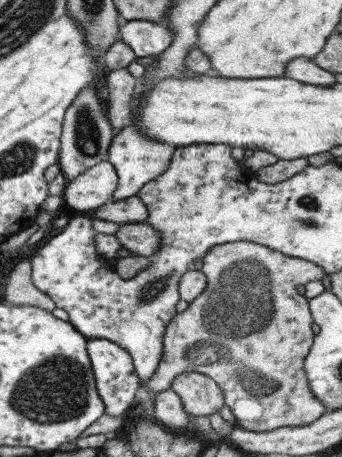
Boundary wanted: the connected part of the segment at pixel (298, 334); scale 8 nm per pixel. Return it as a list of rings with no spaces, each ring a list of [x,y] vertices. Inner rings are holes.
[[[234,241],[231,244],[215,245],[211,249],[207,249],[202,257],[200,270],[206,277],[206,286],[203,291],[187,304],[185,310],[181,313],[176,313],[171,319],[169,325],[166,326],[162,337],[162,354],[153,375],[145,382],[145,389],[149,389],[154,394],[155,392],[163,391],[170,387],[172,379],[179,376],[183,372],[202,373],[220,386],[221,393],[224,396],[224,405],[228,406],[235,418],[235,425],[243,430],[265,432],[279,427],[309,425],[313,423],[317,417],[321,417],[325,413],[325,407],[311,395],[309,391],[308,381],[304,370],[304,359],[306,353],[311,347],[314,335],[311,330],[312,320],[309,308],[308,299],[295,290],[297,285],[305,285],[309,281],[317,281],[323,279],[326,274],[323,269],[317,267],[314,263],[302,261],[297,257],[285,257],[283,254],[269,250],[263,245],[256,245],[250,241]]]

